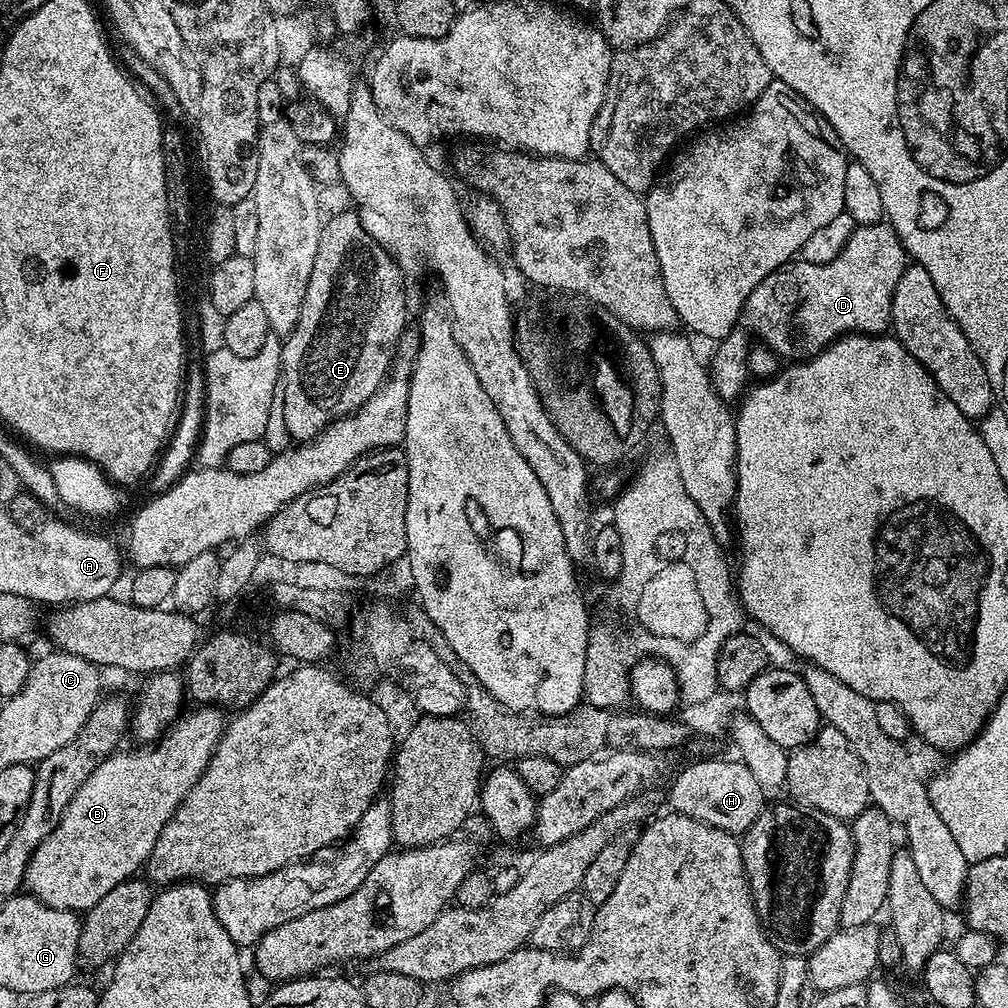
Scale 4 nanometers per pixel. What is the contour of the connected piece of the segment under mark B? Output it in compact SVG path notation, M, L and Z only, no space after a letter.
M200 706L195 710L197 712L192 712L189 716L188 713L181 715L180 719L151 746L140 746L137 752L124 752L125 750L120 750L111 756L107 756L96 767L94 774L90 774L90 778L86 778L86 782L82 782L82 786L78 786L78 794L74 794L74 798L70 798L70 802L66 806L66 810L62 814L58 826L54 826L54 830L50 830L50 834L40 843L38 850L34 850L34 854L26 866L23 887L26 889L27 895L33 896L35 900L42 901L46 906L54 906L58 910L83 914L89 908L93 908L104 895L110 894L110 890L114 890L114 886L118 886L123 880L133 879L139 873L136 871L139 868L141 871L147 865L148 856L154 850L154 842L158 842L158 838L162 834L166 822L174 814L174 810L186 798L186 794L190 794L190 790L198 782L198 778L202 778L202 774L206 770L206 766L218 746L220 735L222 735L226 727L226 716L223 716L225 713L219 707Z

